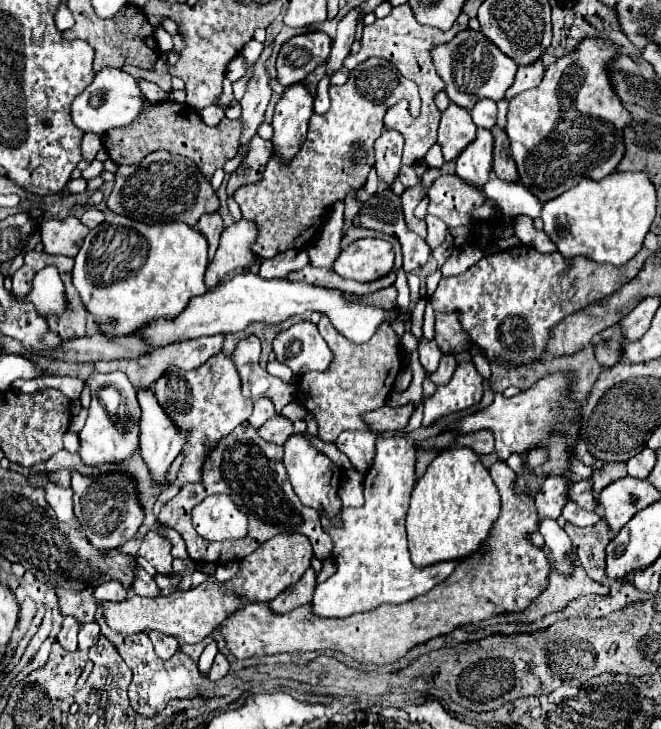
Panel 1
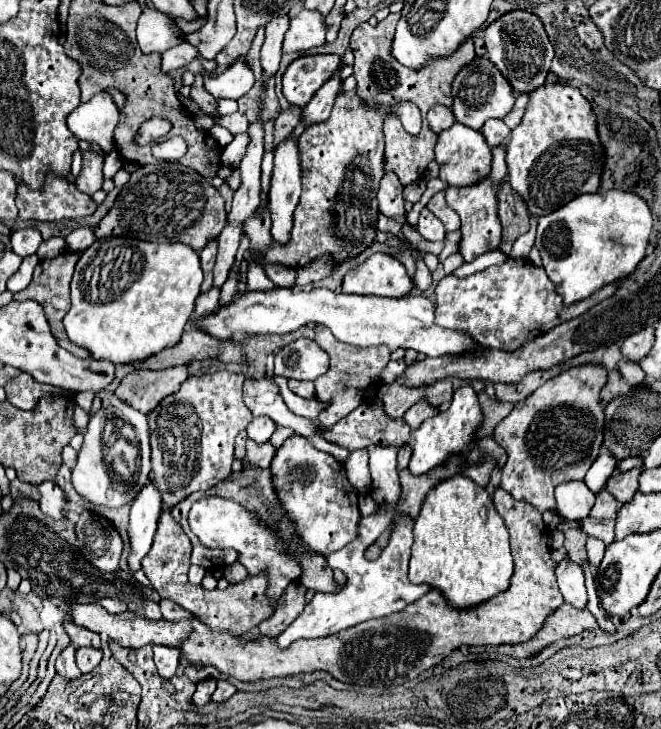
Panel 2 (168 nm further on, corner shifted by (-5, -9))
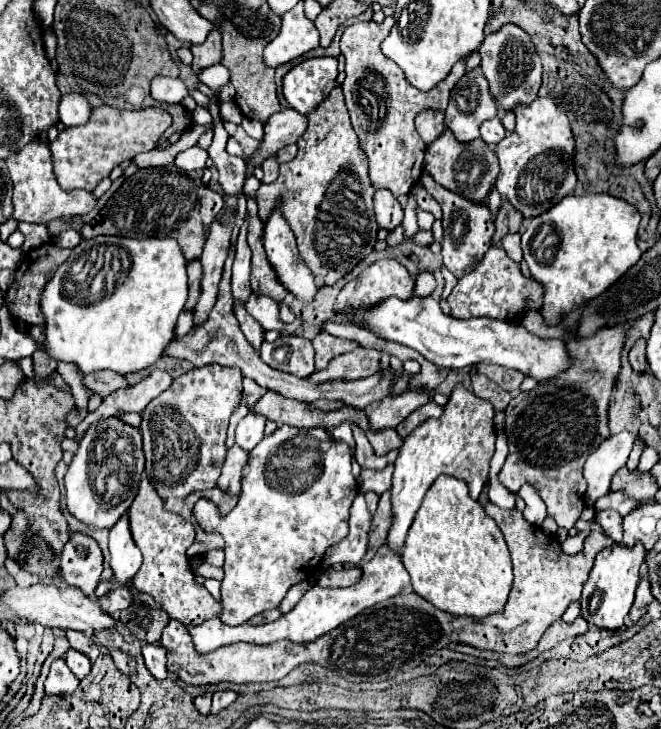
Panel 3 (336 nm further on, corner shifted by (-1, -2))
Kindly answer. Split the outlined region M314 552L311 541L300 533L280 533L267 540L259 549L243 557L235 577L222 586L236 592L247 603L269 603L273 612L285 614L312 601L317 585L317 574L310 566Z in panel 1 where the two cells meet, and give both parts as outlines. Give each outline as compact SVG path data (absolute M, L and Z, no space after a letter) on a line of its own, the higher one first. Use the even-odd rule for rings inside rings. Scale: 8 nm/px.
M280 533L261 544L259 549L249 556L243 557L239 573L227 580L222 588L236 592L236 595L242 596L247 603L269 603L285 588L301 579L309 569L313 554L311 541L306 536L300 533Z
M309 567L297 583L285 588L275 599L269 601L271 610L278 612L278 614L285 614L303 606L303 604L308 604L312 601L316 585L317 574L313 568Z

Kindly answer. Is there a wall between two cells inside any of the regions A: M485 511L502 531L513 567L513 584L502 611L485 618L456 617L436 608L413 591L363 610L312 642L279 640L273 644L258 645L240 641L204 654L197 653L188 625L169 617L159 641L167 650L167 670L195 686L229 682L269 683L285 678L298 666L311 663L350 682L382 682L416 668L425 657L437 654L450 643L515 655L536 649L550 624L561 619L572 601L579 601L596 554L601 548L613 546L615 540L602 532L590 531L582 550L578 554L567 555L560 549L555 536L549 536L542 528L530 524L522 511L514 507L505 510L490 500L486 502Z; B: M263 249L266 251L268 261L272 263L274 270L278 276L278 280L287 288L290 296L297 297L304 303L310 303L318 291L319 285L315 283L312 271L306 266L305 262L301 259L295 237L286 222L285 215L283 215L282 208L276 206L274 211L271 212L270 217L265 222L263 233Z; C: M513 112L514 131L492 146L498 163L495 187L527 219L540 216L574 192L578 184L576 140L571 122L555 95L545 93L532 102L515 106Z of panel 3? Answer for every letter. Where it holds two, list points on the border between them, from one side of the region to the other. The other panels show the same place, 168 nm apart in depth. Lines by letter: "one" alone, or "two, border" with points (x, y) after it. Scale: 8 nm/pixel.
A: one
B: one
C: one

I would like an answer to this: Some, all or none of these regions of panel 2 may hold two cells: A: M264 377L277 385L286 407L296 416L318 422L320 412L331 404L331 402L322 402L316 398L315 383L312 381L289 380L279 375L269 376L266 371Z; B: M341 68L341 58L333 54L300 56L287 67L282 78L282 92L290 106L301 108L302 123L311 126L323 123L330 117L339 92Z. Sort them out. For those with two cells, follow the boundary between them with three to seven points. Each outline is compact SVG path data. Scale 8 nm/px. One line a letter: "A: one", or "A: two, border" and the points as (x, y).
A: two, border (289, 380), (286, 383), (287, 386), (296, 394), (306, 398), (315, 398)
B: two, border (338, 72), (318, 90), (301, 108)

